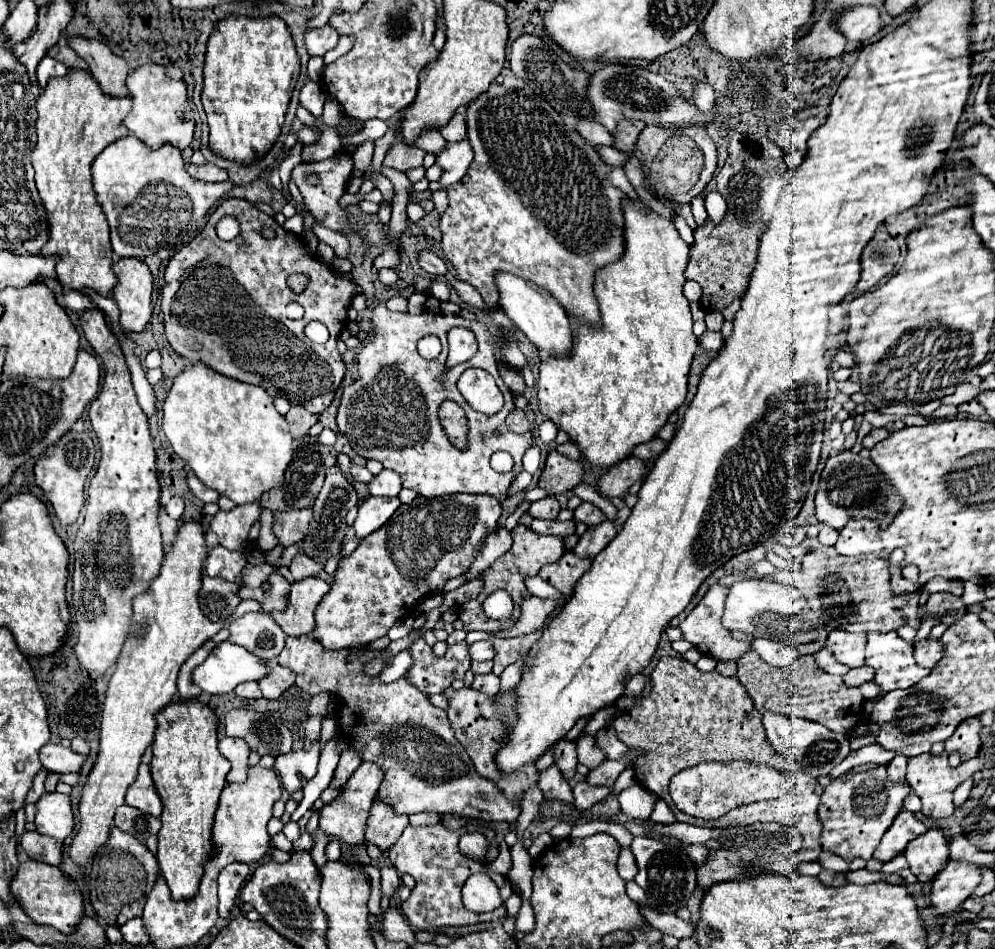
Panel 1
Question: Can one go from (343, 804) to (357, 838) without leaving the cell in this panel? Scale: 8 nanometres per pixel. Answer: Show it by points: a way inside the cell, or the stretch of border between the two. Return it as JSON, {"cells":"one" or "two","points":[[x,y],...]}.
{"cells":"one","points":[[353,821]]}

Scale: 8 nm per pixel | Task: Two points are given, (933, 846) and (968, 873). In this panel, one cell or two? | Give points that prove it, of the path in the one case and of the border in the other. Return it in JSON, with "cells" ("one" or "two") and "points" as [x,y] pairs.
{"cells":"two","points":[[929,887],[935,881],[935,878],[940,874],[940,871],[944,870],[944,867],[950,862],[950,859]]}

